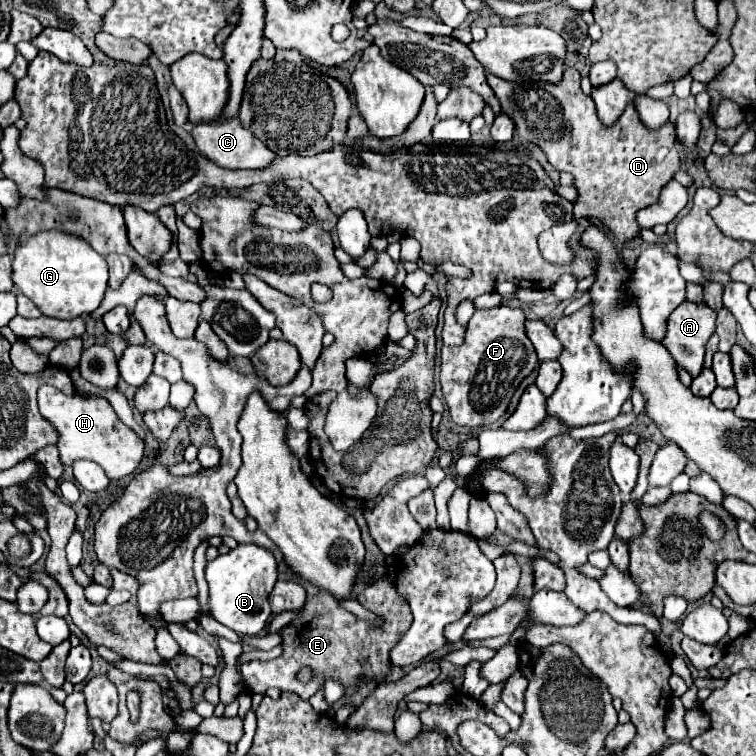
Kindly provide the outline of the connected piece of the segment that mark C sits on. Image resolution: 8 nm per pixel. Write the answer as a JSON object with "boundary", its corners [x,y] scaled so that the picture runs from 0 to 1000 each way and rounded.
{"boundary":[[[316,156],[263,161],[253,172],[253,180],[255,180],[263,201],[271,209],[276,209],[279,214],[284,214],[287,220],[292,220],[292,222],[303,222],[303,225],[340,225],[340,222],[356,220],[356,214],[361,214],[361,209],[364,209],[364,204],[343,183],[337,183],[329,172],[324,172],[319,167]]]}

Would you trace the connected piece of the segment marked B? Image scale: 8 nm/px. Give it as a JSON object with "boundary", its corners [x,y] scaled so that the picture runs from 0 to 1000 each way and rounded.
{"boundary":[[[319,720],[303,733],[274,743],[271,759],[276,770],[276,812],[287,823],[321,841],[340,841],[353,828],[353,820],[358,815],[353,788],[366,770],[366,743],[361,733],[345,722]]]}

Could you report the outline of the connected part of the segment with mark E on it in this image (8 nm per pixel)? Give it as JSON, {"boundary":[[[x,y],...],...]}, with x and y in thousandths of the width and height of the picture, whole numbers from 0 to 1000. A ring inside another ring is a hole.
{"boundary":[[[507,765],[488,775],[472,791],[483,807],[507,817],[504,828],[491,828],[485,820],[472,817],[470,812],[446,802],[446,794],[425,780],[419,788],[411,788],[403,799],[403,807],[372,833],[374,841],[374,868],[356,876],[327,876],[321,878],[321,897],[324,907],[335,918],[348,918],[353,910],[369,910],[380,915],[390,915],[398,923],[409,926],[425,899],[451,899],[456,905],[456,915],[462,918],[467,907],[480,899],[491,897],[496,902],[507,902],[507,894],[515,892],[515,860],[525,852],[530,836],[541,831],[544,812],[541,799],[525,786],[515,765]],[[398,884],[409,884],[414,897],[409,902],[398,902],[393,897]]]}

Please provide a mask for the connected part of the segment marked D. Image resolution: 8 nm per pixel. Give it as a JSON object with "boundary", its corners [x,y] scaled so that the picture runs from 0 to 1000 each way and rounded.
{"boundary":[[[747,90],[745,93],[745,106],[739,111],[729,108],[708,108],[708,114],[689,111],[689,108],[671,108],[663,106],[652,98],[644,98],[644,108],[652,116],[655,127],[660,130],[663,148],[673,151],[673,156],[681,161],[684,177],[697,185],[710,190],[721,204],[729,220],[739,228],[755,228],[761,233],[761,249],[766,251],[766,265],[758,278],[758,291],[747,294],[745,299],[731,299],[713,315],[713,331],[718,341],[729,349],[755,349],[761,344],[758,331],[753,328],[753,315],[763,304],[763,291],[766,288],[782,288],[782,291],[795,291],[819,320],[829,320],[845,310],[840,283],[843,278],[851,278],[869,267],[874,249],[890,235],[890,230],[898,225],[901,212],[898,201],[893,196],[893,169],[890,164],[880,164],[872,172],[858,172],[848,159],[837,138],[829,140],[827,151],[813,161],[811,169],[803,169],[792,161],[787,138],[782,127],[776,127],[769,119],[769,98],[761,90]]]}

